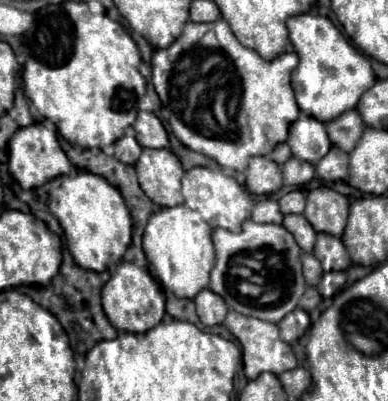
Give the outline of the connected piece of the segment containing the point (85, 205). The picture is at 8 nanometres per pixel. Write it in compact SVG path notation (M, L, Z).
M75 170L67 176L51 180L47 190L49 210L59 220L69 252L81 268L103 272L123 258L127 246L131 244L131 216L121 192L115 186L97 174Z

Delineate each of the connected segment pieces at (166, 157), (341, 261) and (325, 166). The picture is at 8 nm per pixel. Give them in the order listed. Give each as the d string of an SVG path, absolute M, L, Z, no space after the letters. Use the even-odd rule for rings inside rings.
M145 148L135 164L139 184L147 198L157 206L179 206L183 204L181 176L183 168L179 158L171 150L149 150Z
M317 234L313 254L321 262L325 272L347 270L347 266L351 264L351 258L347 256L347 250L345 250L341 238L331 236L331 234Z
M335 146L323 160L319 160L319 164L315 164L315 176L325 182L347 180L347 174L349 174L349 154Z

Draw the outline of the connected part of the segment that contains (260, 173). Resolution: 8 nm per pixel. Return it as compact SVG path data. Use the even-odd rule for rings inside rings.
M267 156L251 158L245 186L255 196L277 192L283 186L281 168L271 158L267 158Z

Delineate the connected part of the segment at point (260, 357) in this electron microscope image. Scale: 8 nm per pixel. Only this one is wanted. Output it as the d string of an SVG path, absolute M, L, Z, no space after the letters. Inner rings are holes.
M229 312L225 322L227 330L241 342L243 348L243 366L245 366L245 376L249 380L255 380L261 372L273 372L273 374L281 374L285 370L293 370L297 366L295 354L291 350L291 346L287 342L283 342L279 338L279 328L277 324L271 324L267 320L259 320L259 318L251 318L251 316L243 316L239 312Z

